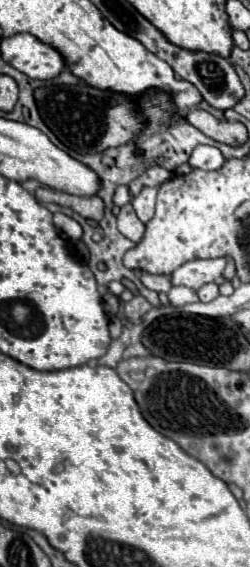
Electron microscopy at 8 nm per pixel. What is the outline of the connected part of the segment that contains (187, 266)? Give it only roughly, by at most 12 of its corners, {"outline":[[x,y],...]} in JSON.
{"outline":[[191,260],[171,274],[173,286],[223,284],[227,260]]}

